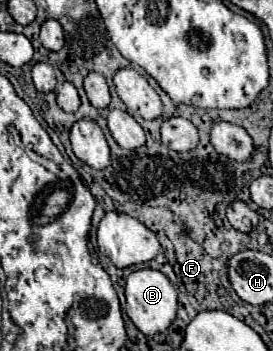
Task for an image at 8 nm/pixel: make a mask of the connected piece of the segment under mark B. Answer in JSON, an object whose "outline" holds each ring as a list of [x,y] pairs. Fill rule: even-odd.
{"outline":[[[138,269],[130,273],[126,281],[126,315],[130,321],[144,333],[144,335],[154,335],[162,333],[170,327],[170,323],[176,319],[178,311],[178,297],[176,297],[176,287],[168,281],[168,277],[156,269]]]}

